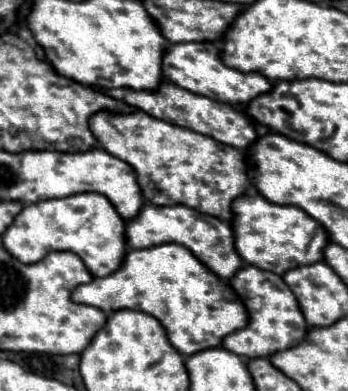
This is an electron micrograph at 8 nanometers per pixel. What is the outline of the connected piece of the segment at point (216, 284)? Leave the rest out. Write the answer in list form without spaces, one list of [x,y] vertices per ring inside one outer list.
[[[181,244],[129,250],[117,272],[81,284],[73,290],[73,300],[101,308],[107,314],[123,308],[147,312],[165,326],[169,342],[185,356],[221,346],[227,334],[249,324],[245,302],[233,294],[231,284],[217,278],[189,248]]]

